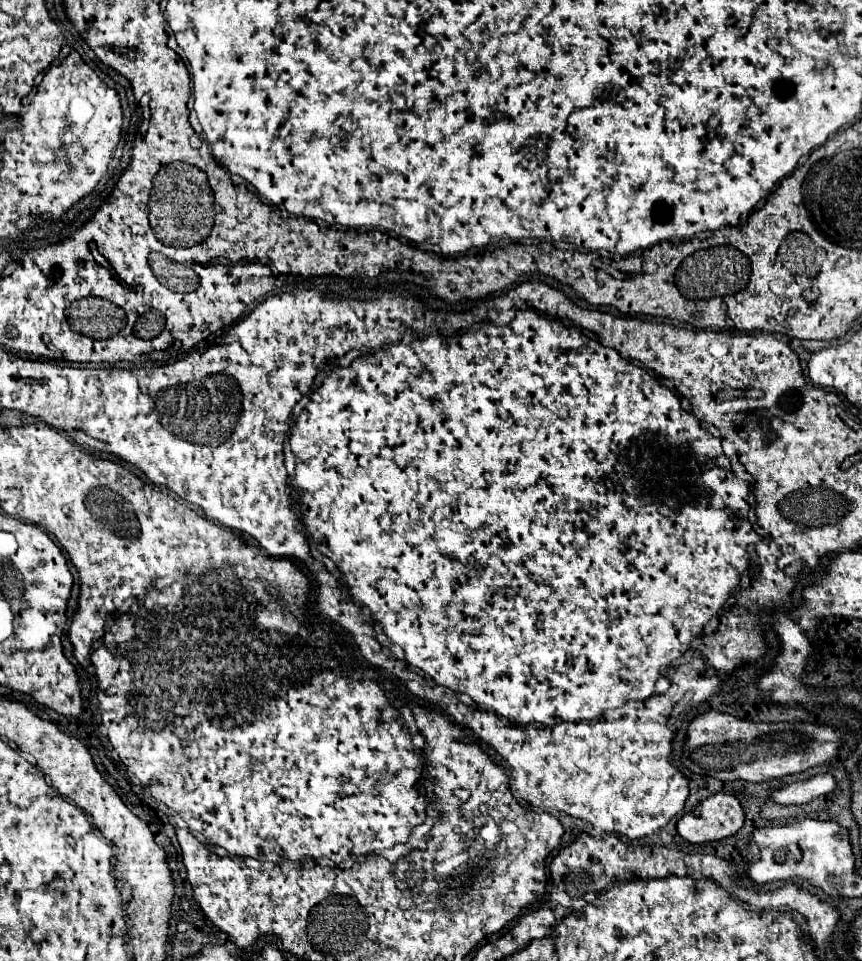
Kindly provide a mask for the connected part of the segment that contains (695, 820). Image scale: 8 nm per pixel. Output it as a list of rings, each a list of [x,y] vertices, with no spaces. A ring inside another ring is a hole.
[[[713,794],[677,822],[677,832],[693,844],[723,840],[745,822],[741,802],[731,794]]]

